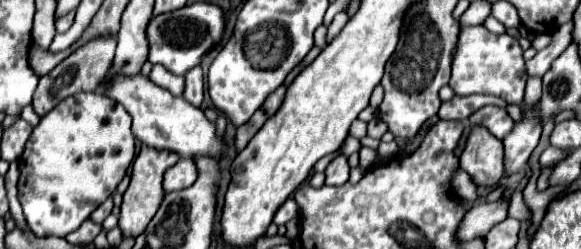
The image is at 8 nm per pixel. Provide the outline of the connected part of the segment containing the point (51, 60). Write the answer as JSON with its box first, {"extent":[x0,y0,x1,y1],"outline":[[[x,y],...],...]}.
{"extent":[30,43,78,77],"outline":[[[74,43],[74,45],[68,47],[66,51],[52,53],[50,49],[42,49],[42,47],[34,45],[34,47],[30,49],[30,65],[32,65],[32,71],[34,71],[38,77],[42,77],[42,75],[46,75],[50,69],[54,69],[60,61],[64,61],[70,53],[74,53],[76,49],[78,49],[78,45]]]}

